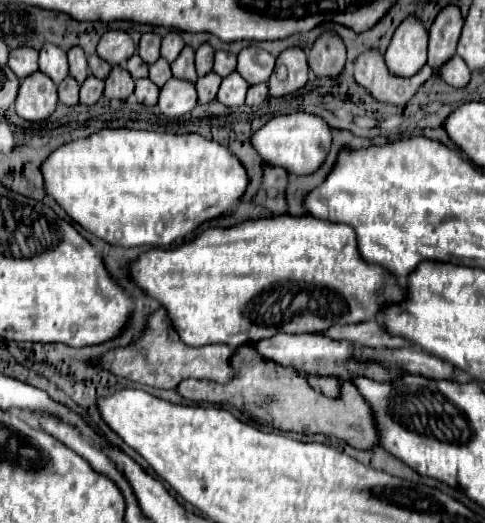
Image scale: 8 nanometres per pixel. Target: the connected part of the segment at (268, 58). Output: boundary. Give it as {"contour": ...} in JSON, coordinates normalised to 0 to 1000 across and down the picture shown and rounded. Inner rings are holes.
{"contour":[[[513,88],[493,99],[489,138],[501,145],[501,153],[509,153],[513,164],[551,157],[555,145],[563,141],[563,130],[567,130],[567,111],[538,92]]]}

